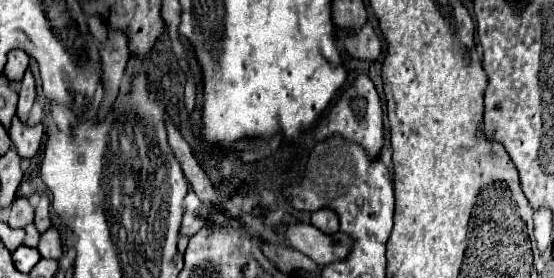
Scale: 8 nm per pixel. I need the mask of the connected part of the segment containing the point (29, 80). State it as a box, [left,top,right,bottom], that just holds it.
[16,69,36,119]

